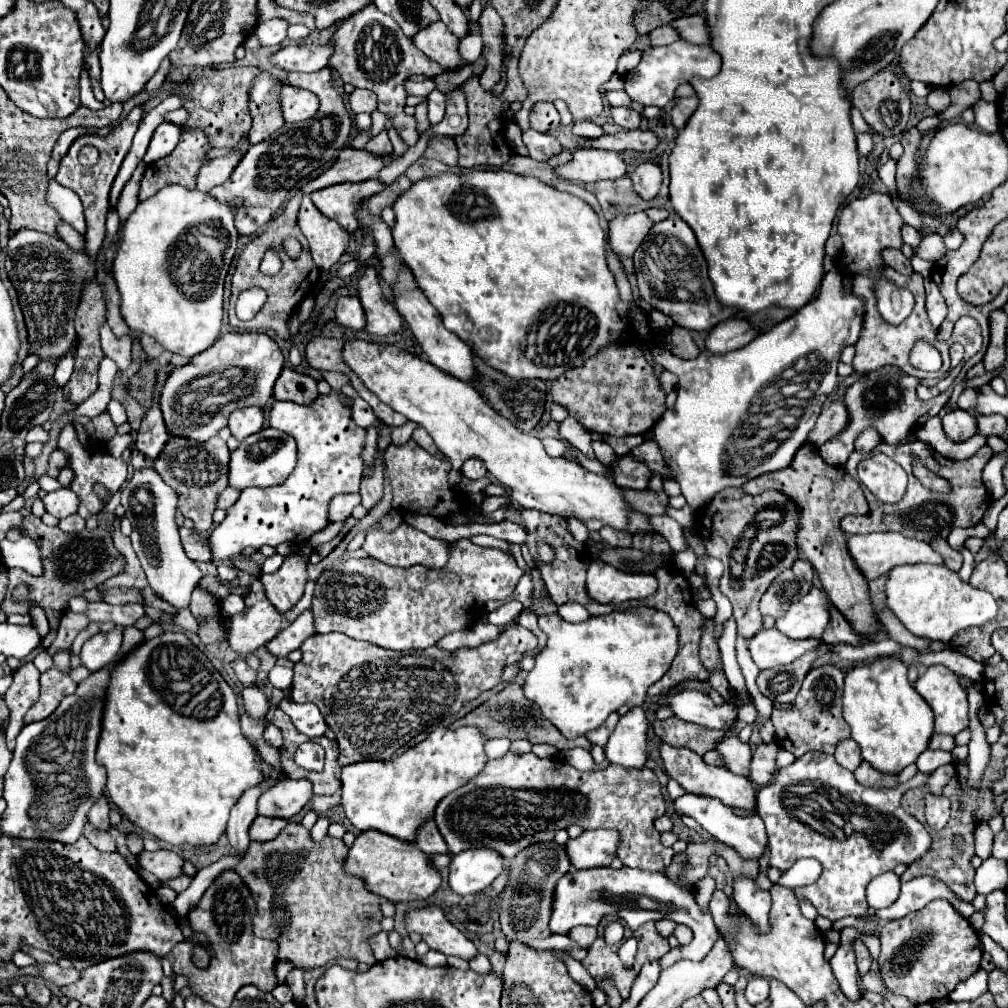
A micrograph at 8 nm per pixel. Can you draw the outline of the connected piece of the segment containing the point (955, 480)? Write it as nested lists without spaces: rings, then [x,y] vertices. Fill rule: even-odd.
[[[919,440],[901,444],[901,446],[885,446],[881,442],[875,448],[875,452],[887,454],[891,460],[899,462],[905,468],[905,472],[909,472],[909,488],[907,488],[903,500],[899,500],[897,504],[885,504],[885,502],[879,502],[875,498],[867,498],[869,500],[869,514],[865,514],[865,516],[845,516],[841,520],[841,528],[843,528],[845,534],[899,532],[899,534],[909,536],[909,538],[931,542],[933,538],[947,538],[953,528],[971,528],[971,526],[977,526],[981,522],[983,512],[987,510],[987,506],[991,502],[989,492],[987,492],[987,488],[983,486],[983,480],[981,480],[983,466],[987,464],[987,460],[993,454],[991,446],[985,444],[983,448],[979,448],[979,452],[975,456],[971,456],[967,460],[961,460],[961,462],[951,460],[951,458],[943,458],[943,456],[935,456],[933,448],[929,448],[927,444],[923,444]],[[911,454],[917,454],[925,462],[925,466],[929,466],[929,470],[945,476],[951,482],[953,492],[949,496],[943,496],[943,494],[935,494],[935,492],[929,492],[927,488],[923,488],[919,484],[919,480],[911,474]]]

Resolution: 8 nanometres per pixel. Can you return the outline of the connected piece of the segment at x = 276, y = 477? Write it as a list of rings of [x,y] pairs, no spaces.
[[[261,428],[259,432],[247,436],[247,440],[241,442],[237,450],[231,452],[229,460],[229,486],[235,490],[243,490],[249,486],[277,486],[283,484],[289,476],[289,472],[295,468],[295,440],[275,428]]]

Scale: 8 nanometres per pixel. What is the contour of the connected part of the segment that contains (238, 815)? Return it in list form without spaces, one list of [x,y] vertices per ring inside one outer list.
[[[257,784],[255,788],[249,788],[243,794],[243,798],[237,800],[235,808],[231,808],[231,818],[227,822],[227,836],[231,846],[237,852],[245,852],[251,842],[247,836],[247,830],[257,816],[257,798],[261,796],[261,792],[263,792],[261,784]]]

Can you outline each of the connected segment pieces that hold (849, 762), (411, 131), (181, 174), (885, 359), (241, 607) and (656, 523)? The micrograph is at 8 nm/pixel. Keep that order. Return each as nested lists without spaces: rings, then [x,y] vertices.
[[[847,738],[847,740],[841,740],[839,742],[839,748],[835,748],[835,760],[847,768],[847,770],[855,770],[863,758],[861,758],[861,752],[859,752],[859,744],[855,744],[855,740]]]
[[[369,4],[357,14],[343,20],[343,24],[333,32],[331,40],[333,40],[333,54],[329,58],[329,68],[337,70],[343,82],[351,82],[355,88],[373,90],[379,96],[379,110],[391,118],[401,138],[409,146],[415,146],[415,142],[419,140],[417,120],[403,112],[407,98],[403,82],[411,74],[435,78],[443,70],[431,58],[419,52],[419,48],[415,48],[415,44],[403,34],[399,24],[391,16],[379,12],[375,4]]]
[[[201,128],[185,130],[171,156],[147,166],[141,180],[139,200],[147,200],[167,184],[181,184],[193,190],[199,168],[209,160],[209,150],[211,144],[207,144],[207,134]]]
[[[883,266],[883,268],[881,268],[881,276],[887,278],[887,280],[891,280],[891,282],[897,284],[897,286],[907,288],[907,290],[915,296],[915,308],[913,308],[913,312],[911,312],[911,316],[907,316],[907,320],[903,320],[903,324],[899,324],[899,326],[887,324],[887,322],[879,316],[879,310],[877,310],[877,304],[875,304],[875,282],[877,282],[877,280],[871,278],[871,276],[867,276],[867,274],[857,276],[857,278],[853,280],[853,290],[855,290],[855,294],[863,296],[863,298],[867,300],[867,304],[865,304],[863,330],[861,330],[859,340],[855,342],[855,350],[857,350],[857,352],[855,352],[855,360],[853,360],[853,370],[861,372],[861,374],[867,374],[867,372],[873,372],[873,370],[877,370],[877,368],[881,368],[881,366],[885,366],[885,364],[895,364],[895,366],[899,366],[903,372],[907,372],[907,374],[911,374],[911,376],[915,376],[915,378],[941,378],[943,374],[947,374],[947,362],[949,362],[949,360],[943,360],[941,370],[935,372],[935,374],[921,372],[921,370],[913,368],[911,362],[909,362],[911,350],[913,350],[913,346],[915,346],[919,340],[925,340],[925,342],[933,344],[933,346],[941,352],[943,358],[949,356],[949,344],[941,344],[941,342],[935,340],[937,330],[931,326],[931,322],[929,322],[929,318],[927,318],[923,276],[921,276],[919,272],[911,272],[911,276],[903,276],[903,274],[895,272],[891,266]]]
[[[231,592],[231,594],[229,594],[227,598],[223,598],[219,604],[221,604],[221,614],[223,614],[225,618],[231,618],[231,616],[247,610],[247,608],[245,608],[245,602],[243,602],[243,596],[239,596],[239,594],[235,594],[235,592]]]
[[[647,516],[647,518],[649,518],[651,528],[667,538],[667,542],[673,546],[673,552],[679,552],[685,548],[683,528],[673,518],[669,516]]]

